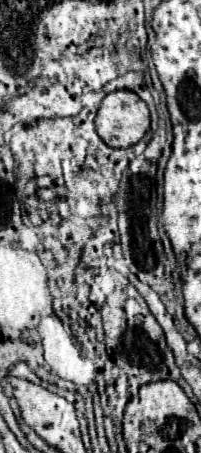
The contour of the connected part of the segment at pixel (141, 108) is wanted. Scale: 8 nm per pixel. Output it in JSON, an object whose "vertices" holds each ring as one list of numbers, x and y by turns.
{"vertices":[[132,90,110,92,96,114,96,132,112,148,136,144,150,128,146,102]]}

